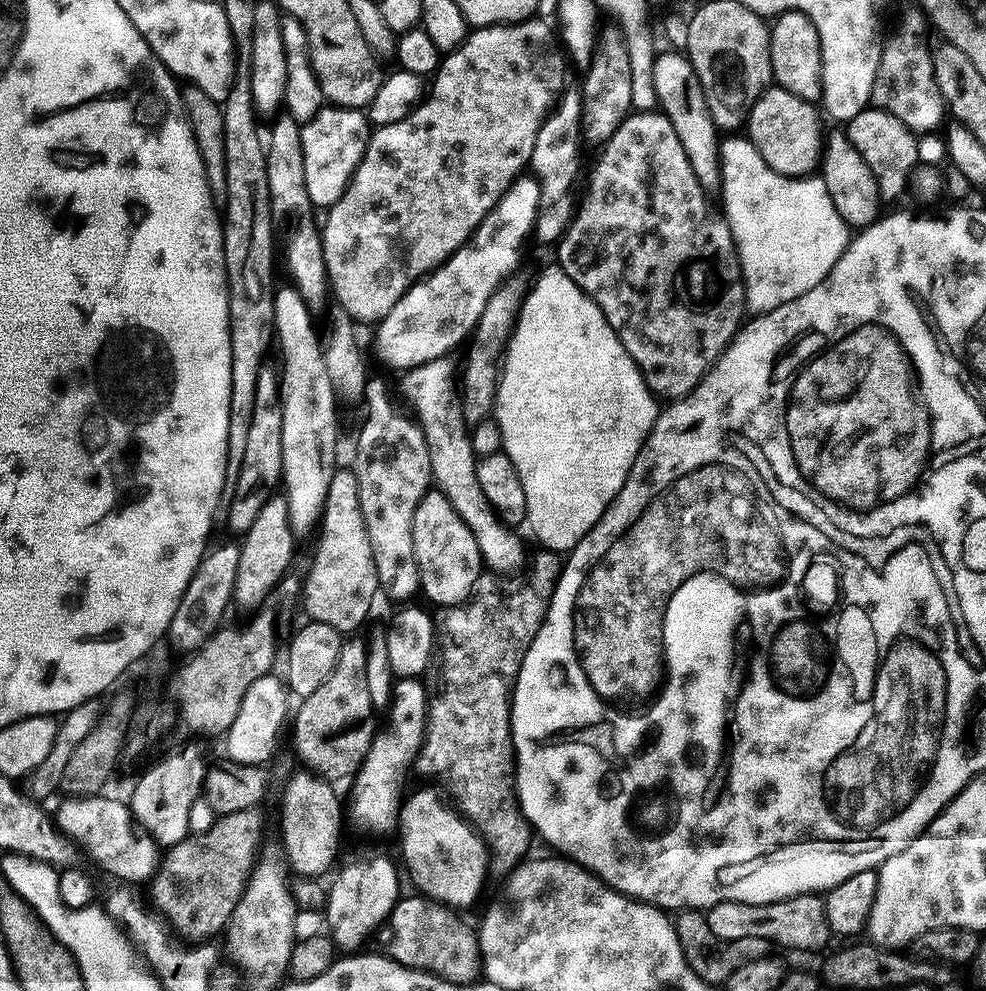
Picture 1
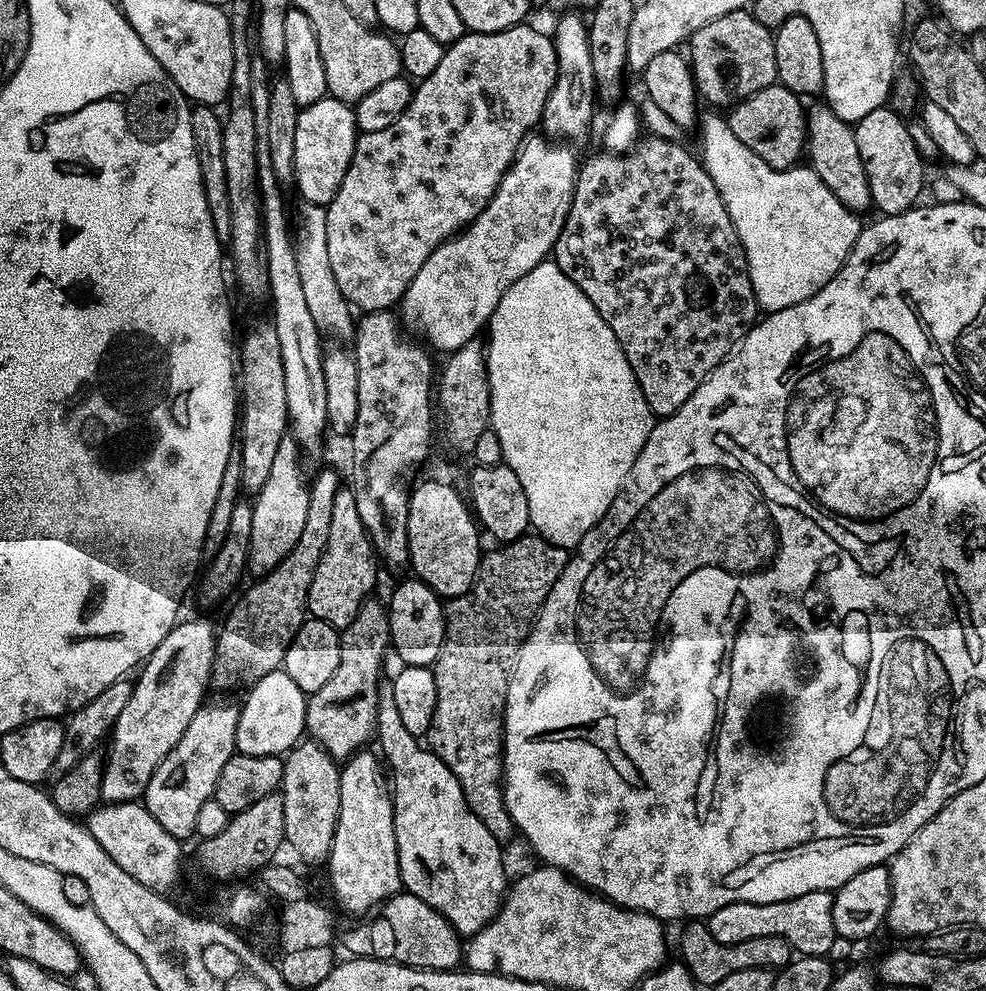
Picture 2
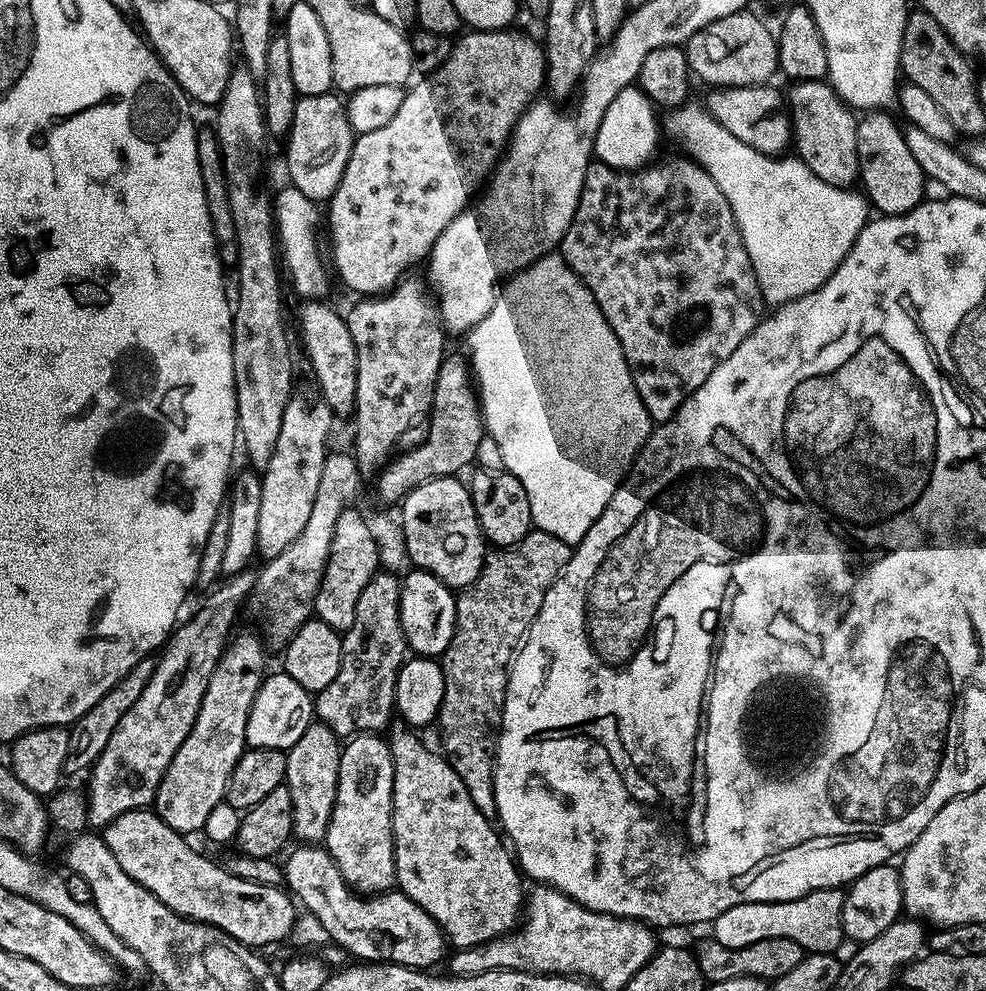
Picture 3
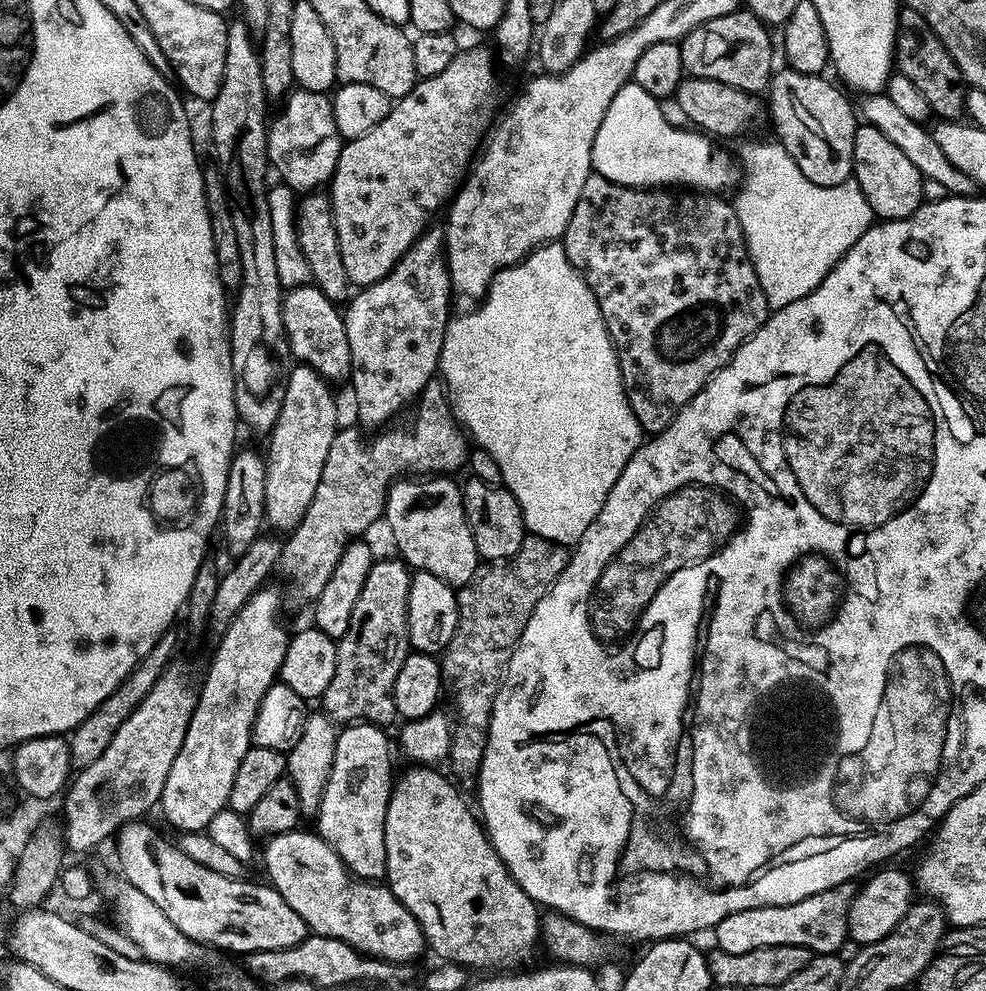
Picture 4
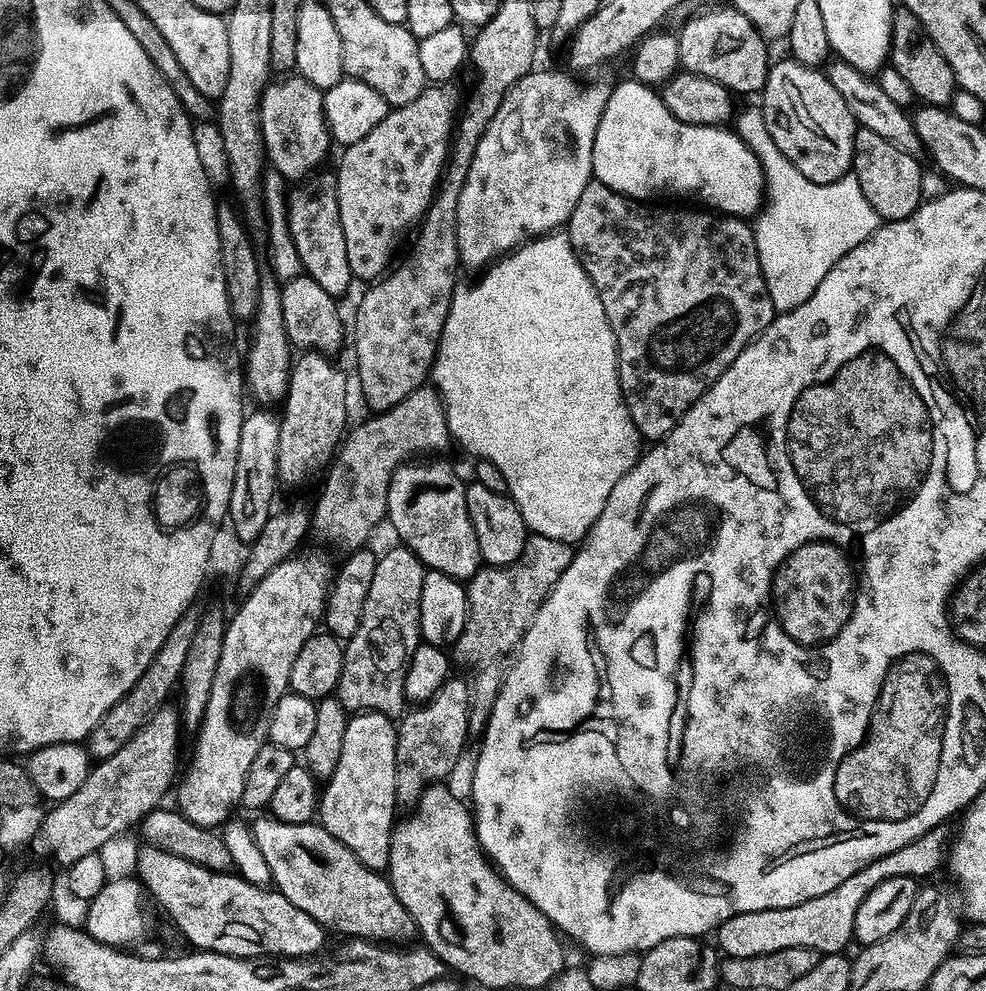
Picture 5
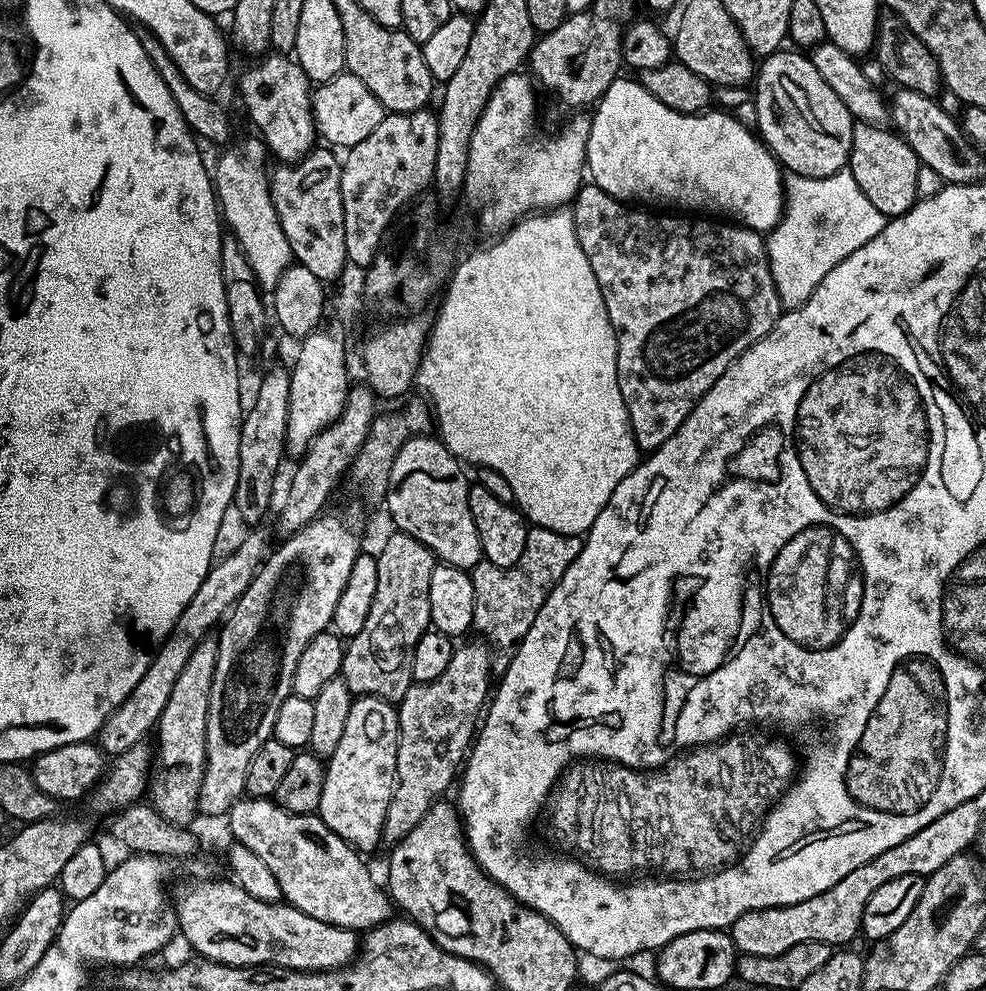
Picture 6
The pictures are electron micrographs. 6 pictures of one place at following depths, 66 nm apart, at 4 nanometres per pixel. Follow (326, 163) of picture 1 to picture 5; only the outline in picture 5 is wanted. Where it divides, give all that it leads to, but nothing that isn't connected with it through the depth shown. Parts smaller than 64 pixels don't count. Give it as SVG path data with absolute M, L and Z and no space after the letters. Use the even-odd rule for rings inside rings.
M288 74L285 80L273 79L260 94L260 137L264 139L266 160L288 182L296 182L319 169L328 152L330 133L324 123L324 92L299 74Z

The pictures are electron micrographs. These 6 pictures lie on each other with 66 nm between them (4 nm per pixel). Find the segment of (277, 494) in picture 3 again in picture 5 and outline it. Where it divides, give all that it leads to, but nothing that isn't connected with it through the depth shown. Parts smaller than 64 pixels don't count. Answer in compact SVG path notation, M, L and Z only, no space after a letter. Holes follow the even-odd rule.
M311 350L293 359L288 393L282 401L284 413L281 411L278 416L280 433L276 446L276 475L281 485L302 483L320 463L323 465L326 458L333 455L345 435L348 380L343 370L335 368L331 362L327 355Z

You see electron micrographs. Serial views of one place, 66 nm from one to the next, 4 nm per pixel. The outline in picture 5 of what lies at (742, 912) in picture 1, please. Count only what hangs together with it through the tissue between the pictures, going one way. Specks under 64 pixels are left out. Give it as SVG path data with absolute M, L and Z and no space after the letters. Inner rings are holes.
M944 826L931 828L926 834L914 838L914 842L870 862L870 866L862 866L858 874L850 874L846 882L834 886L834 890L826 890L826 894L818 894L818 898L810 898L798 906L754 910L726 918L726 922L722 922L714 933L719 951L725 957L734 958L770 954L774 950L786 950L790 946L810 946L821 954L843 953L844 947L854 940L854 914L858 914L862 898L866 898L866 894L870 894L870 890L878 886L878 882L891 876L923 878L942 868L950 851L950 832L948 836L946 829Z

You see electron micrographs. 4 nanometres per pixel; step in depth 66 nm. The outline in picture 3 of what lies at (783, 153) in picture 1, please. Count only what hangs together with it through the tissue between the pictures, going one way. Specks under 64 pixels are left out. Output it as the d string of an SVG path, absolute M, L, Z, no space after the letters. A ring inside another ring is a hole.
M755 84L753 88L716 88L709 92L712 93L706 101L708 112L723 128L730 130L738 142L746 142L746 146L774 157L779 157L787 144L789 147L793 139L792 122L789 113L782 107L782 96L772 86Z

